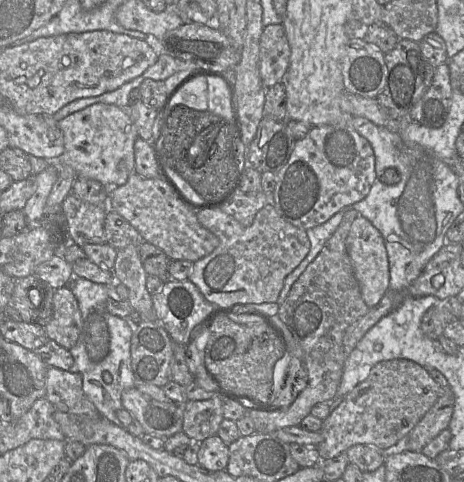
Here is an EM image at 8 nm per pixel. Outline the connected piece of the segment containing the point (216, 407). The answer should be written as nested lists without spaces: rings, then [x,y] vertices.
[[[220,395],[204,401],[187,401],[183,408],[183,432],[193,441],[202,442],[217,435],[224,419],[223,401]]]

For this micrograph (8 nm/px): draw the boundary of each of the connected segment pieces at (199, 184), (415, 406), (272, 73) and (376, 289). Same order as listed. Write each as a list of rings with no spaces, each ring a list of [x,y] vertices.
[[[210,76],[210,77],[197,77],[194,80],[183,86],[176,95],[172,98],[169,104],[170,112],[167,114],[164,127],[160,140],[158,142],[158,150],[160,152],[161,163],[167,177],[172,181],[178,191],[182,196],[194,207],[202,208],[210,204],[221,201],[225,198],[231,191],[232,185],[239,173],[235,161],[235,128],[233,125],[233,111],[231,107],[231,101],[229,96],[229,91],[227,85],[220,77]]]
[[[407,359],[385,360],[375,364],[367,378],[356,385],[344,396],[340,404],[322,421],[320,434],[322,441],[317,446],[321,461],[326,461],[345,453],[354,445],[369,445],[392,454],[401,447],[406,437],[426,412],[435,404],[441,395],[440,386],[430,376],[428,369]]]
[[[281,23],[265,26],[259,46],[259,74],[265,88],[282,82],[290,55],[284,26]]]
[[[359,214],[350,227],[346,245],[361,296],[369,308],[374,307],[389,290],[389,262],[384,239],[379,230]]]

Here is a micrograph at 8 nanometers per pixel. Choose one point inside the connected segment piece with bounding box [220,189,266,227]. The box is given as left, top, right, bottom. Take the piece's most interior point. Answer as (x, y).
(243, 207)

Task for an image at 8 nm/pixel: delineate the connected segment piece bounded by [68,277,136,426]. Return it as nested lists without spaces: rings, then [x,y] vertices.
[[[73,277],[68,286],[74,293],[81,312],[81,333],[76,344],[70,349],[74,364],[69,371],[81,374],[83,392],[100,415],[121,426],[116,413],[123,409],[122,392],[136,386],[131,367],[133,329],[125,319],[108,312],[106,303],[111,296],[110,286],[80,277]]]

